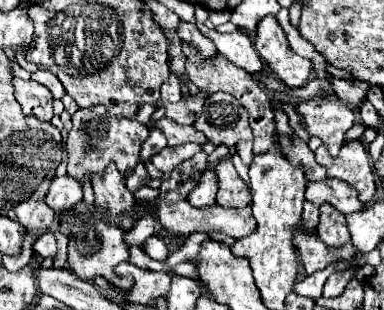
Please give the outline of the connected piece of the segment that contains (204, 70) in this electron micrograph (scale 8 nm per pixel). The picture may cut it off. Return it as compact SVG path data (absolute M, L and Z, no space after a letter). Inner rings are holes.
M182 43L186 53L190 55L190 69L188 69L188 79L198 87L198 89L206 89L208 93L216 93L216 91L226 91L230 95L234 95L238 99L238 103L250 113L250 127L254 131L254 153L262 153L266 149L270 149L272 141L274 141L274 133L276 133L276 125L274 125L274 109L270 105L270 97L266 95L266 89L260 85L258 79L254 79L254 75L250 75L248 71L232 65L226 57L216 55L214 59L202 59L198 53L194 53L194 47L188 47L186 43Z

